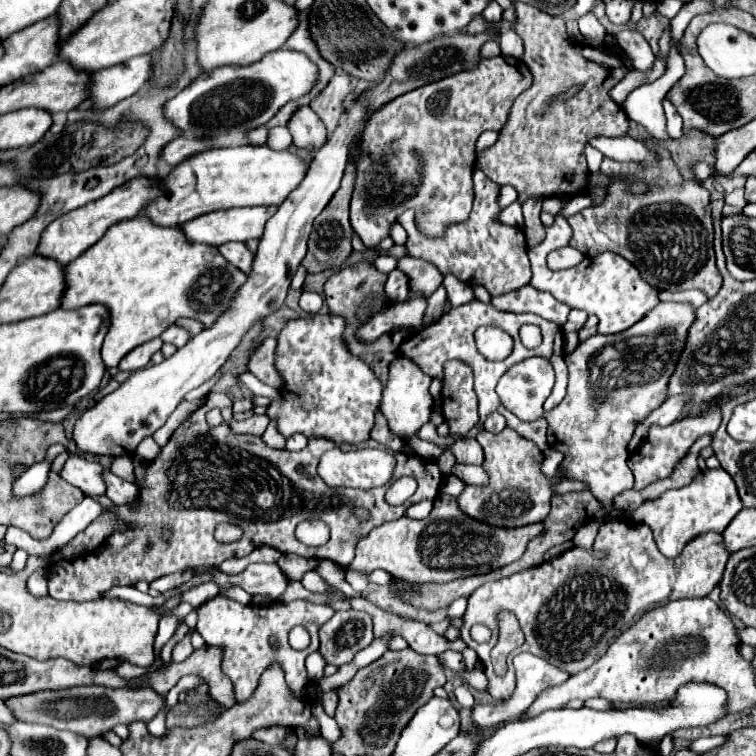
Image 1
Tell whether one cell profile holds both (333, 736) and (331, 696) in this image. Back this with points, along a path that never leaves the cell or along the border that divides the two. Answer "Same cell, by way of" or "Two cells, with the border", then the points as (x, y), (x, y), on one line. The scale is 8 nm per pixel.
Two cells, with the border (320, 703), (320, 705), (324, 709), (324, 712), (328, 716), (331, 716), (332, 718), (335, 717)

